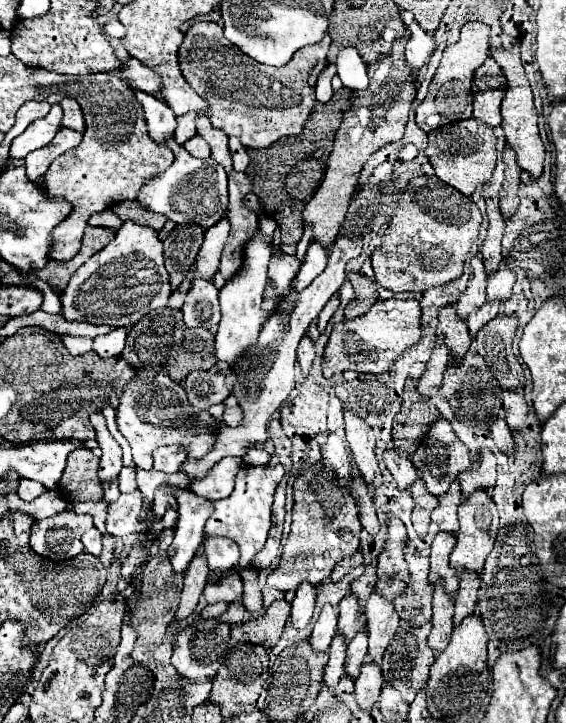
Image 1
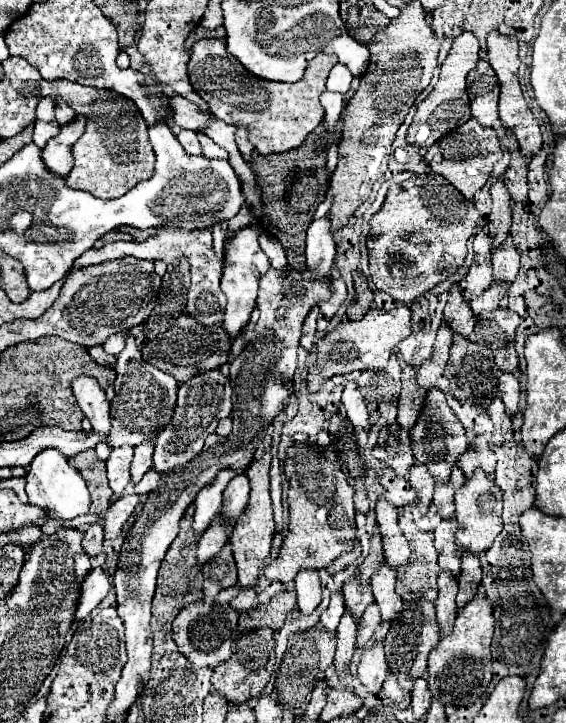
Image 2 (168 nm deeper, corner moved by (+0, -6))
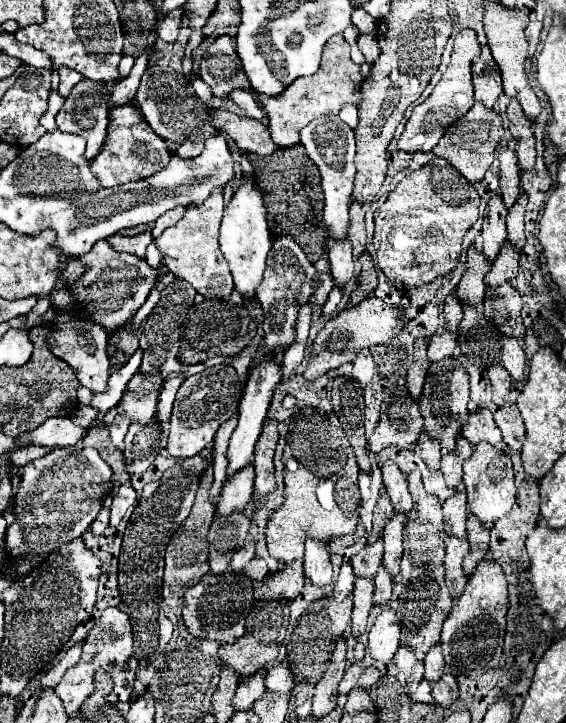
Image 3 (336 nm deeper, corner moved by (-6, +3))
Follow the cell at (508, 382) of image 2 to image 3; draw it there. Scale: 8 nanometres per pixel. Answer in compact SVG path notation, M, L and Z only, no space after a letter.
M508 338L502 346L502 356L500 356L502 366L510 372L514 380L524 378L524 366L526 366L526 354L522 344L516 338Z

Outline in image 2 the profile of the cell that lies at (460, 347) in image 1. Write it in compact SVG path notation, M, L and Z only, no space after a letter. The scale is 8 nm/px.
M458 283L450 287L450 297L448 297L448 303L444 307L444 321L450 325L450 329L454 333L460 333L460 335L468 337L474 331L476 317L470 311L468 303L462 299L460 289L462 287Z

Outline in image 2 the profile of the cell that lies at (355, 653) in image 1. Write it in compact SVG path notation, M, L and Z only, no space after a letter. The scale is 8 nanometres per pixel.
M370 605L370 607L364 611L364 615L362 615L360 623L358 623L358 637L356 637L356 645L358 645L360 649L364 649L364 647L366 647L366 643L372 639L372 635L374 635L374 631L376 631L376 627L378 627L378 625L380 625L378 607Z

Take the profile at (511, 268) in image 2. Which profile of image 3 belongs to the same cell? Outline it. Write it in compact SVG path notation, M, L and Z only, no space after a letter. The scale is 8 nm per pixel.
M522 192L520 198L516 200L516 204L508 210L506 216L506 224L508 224L508 242L514 244L516 248L522 248L526 238L524 238L524 212L526 212L526 204L528 204L528 196Z

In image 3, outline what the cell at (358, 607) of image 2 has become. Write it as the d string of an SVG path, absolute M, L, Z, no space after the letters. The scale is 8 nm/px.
M382 536L374 542L364 546L358 554L352 556L352 568L356 576L364 576L364 578L374 578L378 568L382 566L382 554L384 554L384 546L382 546Z

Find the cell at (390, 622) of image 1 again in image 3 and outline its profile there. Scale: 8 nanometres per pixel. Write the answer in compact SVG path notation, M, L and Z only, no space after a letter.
M398 510L390 516L390 520L384 526L384 566L392 576L400 572L400 558L402 558L402 530L404 530L406 516Z

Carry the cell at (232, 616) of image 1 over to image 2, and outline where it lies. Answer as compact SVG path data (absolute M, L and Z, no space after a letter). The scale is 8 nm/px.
M240 591L238 597L234 597L234 599L230 601L230 605L242 613L242 611L246 611L246 609L252 609L254 601L256 601L254 591Z

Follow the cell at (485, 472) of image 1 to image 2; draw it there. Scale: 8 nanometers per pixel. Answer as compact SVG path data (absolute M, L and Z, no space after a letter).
M478 437L478 439L474 439L470 443L468 453L462 455L462 461L458 461L458 467L462 469L466 479L470 479L474 469L478 469L478 467L484 469L488 477L492 477L494 475L494 467L496 467L496 455L488 447L488 443L482 437Z

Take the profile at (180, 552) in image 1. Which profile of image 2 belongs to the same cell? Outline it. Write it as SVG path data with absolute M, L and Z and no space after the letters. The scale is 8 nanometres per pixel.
M220 471L216 479L198 493L194 501L194 519L192 519L192 531L196 537L202 537L202 533L210 527L214 517L220 511L222 503L222 491L226 489L228 481L236 475L236 471Z

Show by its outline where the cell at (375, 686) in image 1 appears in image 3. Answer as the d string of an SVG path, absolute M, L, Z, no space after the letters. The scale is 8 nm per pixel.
M382 608L374 626L368 632L368 646L372 658L380 664L388 664L394 658L394 652L400 644L400 620L396 618L394 610Z

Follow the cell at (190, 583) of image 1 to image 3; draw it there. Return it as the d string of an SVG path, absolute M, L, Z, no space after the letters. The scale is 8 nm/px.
M252 462L232 474L218 498L216 514L232 514L234 510L246 510L250 498L254 494L254 466Z

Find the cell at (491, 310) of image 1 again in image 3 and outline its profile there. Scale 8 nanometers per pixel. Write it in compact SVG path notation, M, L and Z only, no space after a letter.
M506 242L500 248L500 254L496 256L496 262L492 264L490 272L484 276L486 284L498 284L498 282L512 282L518 274L518 250Z

